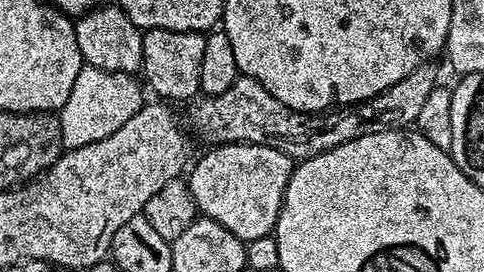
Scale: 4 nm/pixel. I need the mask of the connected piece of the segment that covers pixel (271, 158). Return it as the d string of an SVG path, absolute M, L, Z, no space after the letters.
M219 144L196 160L189 169L188 183L198 211L205 219L220 222L245 241L273 233L290 175L296 167L288 154L259 144Z

